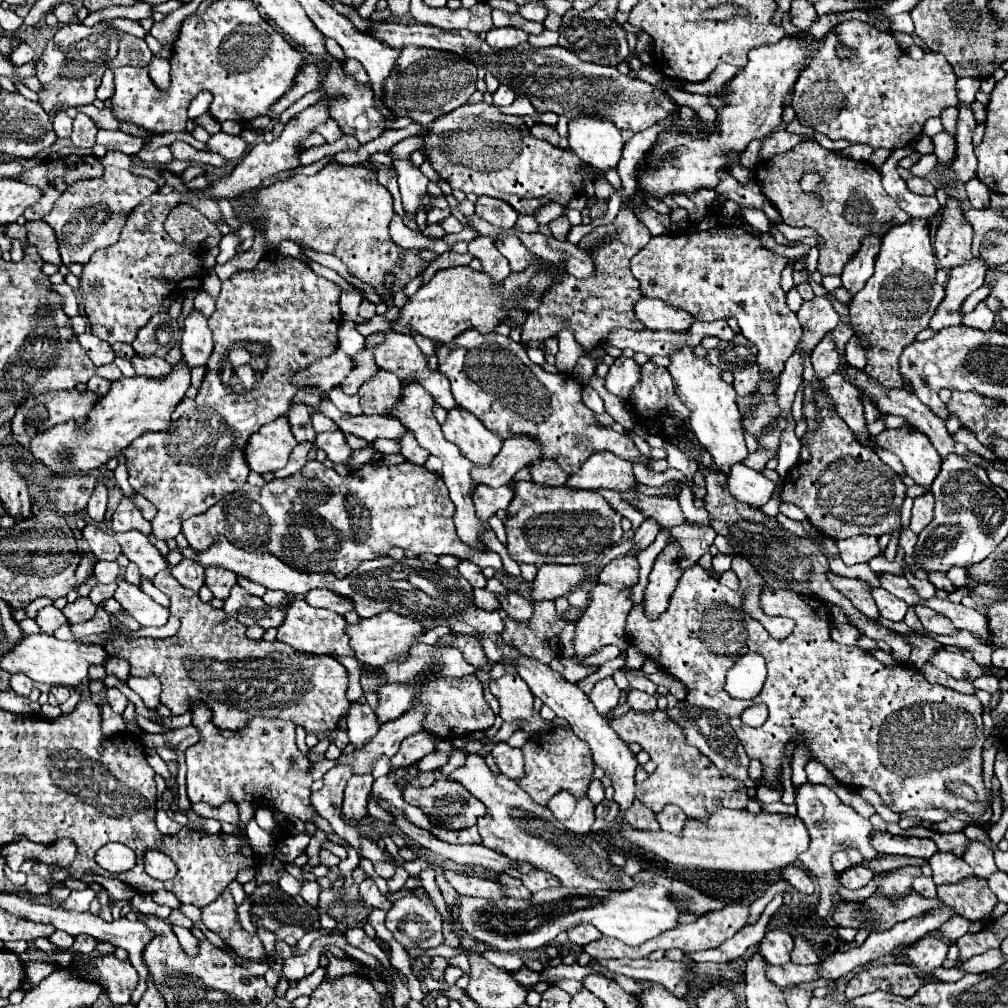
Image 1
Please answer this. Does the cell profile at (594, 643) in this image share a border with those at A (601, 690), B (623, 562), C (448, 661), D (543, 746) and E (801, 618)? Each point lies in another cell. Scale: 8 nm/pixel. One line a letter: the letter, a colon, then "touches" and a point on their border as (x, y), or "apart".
A: apart
B: touches (612, 584)
C: apart
D: apart
E: touches (624, 626)

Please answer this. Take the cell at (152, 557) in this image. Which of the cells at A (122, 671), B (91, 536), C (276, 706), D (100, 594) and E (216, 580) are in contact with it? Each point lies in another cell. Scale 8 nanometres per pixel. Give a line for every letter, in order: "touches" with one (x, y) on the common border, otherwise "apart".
A: apart
B: touches (117, 542)
C: touches (158, 572)
D: apart
E: apart

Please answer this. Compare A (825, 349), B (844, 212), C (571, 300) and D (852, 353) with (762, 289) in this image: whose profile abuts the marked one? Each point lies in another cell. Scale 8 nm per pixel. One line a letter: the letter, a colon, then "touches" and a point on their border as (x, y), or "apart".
A: apart
B: apart
C: touches (633, 273)
D: apart

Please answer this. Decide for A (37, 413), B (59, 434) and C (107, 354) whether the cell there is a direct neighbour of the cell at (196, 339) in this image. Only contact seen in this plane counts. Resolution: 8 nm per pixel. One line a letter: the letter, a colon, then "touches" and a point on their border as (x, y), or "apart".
A: apart
B: touches (185, 363)
C: apart

